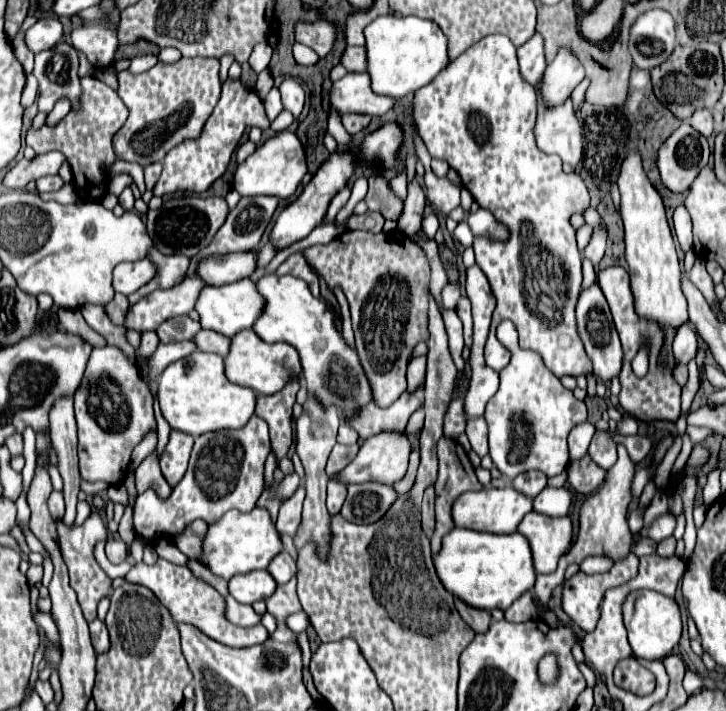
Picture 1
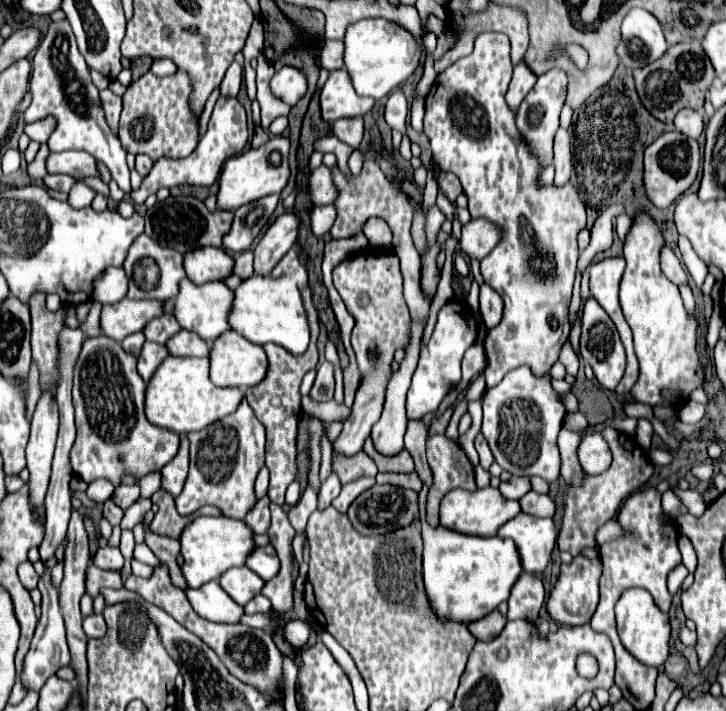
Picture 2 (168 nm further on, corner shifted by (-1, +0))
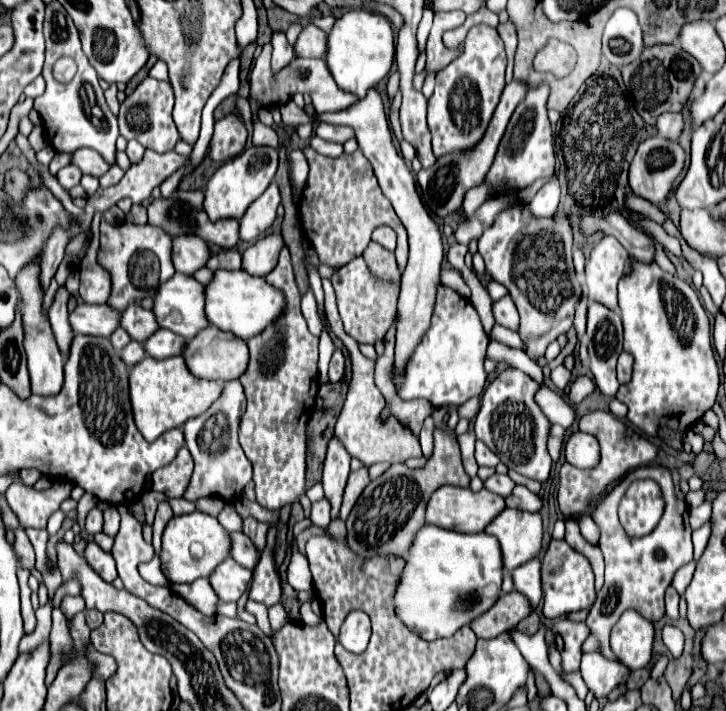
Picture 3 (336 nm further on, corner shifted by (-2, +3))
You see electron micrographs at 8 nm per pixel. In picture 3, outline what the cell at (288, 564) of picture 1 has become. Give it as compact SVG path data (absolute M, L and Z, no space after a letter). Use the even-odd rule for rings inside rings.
M231 532L231 558L241 566L253 570L257 564L257 550L243 532Z

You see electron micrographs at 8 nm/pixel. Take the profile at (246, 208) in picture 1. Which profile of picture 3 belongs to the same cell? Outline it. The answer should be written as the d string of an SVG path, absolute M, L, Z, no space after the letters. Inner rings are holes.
M275 182L269 184L269 188L259 196L245 212L245 216L239 220L241 222L241 240L243 242L253 242L257 240L275 220L275 210L279 206L279 188Z

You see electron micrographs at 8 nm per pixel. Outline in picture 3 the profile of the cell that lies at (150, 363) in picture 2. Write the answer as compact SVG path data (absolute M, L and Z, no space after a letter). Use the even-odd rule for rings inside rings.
M131 340L123 350L121 350L121 360L125 362L125 366L127 368L131 368L133 364L137 364L137 360L141 360L141 358L145 358L145 350L141 348L141 342L135 342L135 340Z

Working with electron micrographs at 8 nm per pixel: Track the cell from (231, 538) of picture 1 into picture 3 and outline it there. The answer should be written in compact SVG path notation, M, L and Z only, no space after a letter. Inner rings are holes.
M203 512L173 516L163 530L159 558L165 578L173 584L189 584L197 578L207 578L213 568L221 564L221 560L229 558L229 532L223 532L221 524L217 524L213 516L207 516Z

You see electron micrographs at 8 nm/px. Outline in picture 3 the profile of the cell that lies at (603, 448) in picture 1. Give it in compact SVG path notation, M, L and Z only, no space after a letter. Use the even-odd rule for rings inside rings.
M573 432L563 448L565 460L577 468L593 468L597 464L597 440L583 432Z

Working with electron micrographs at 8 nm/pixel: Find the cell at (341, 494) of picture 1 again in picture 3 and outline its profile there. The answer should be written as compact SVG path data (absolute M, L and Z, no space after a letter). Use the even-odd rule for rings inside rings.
M359 468L349 474L349 482L347 482L347 488L343 494L343 504L341 504L341 520L347 520L353 504L357 502L357 498L361 496L361 492L365 490L367 484L369 484L367 468Z

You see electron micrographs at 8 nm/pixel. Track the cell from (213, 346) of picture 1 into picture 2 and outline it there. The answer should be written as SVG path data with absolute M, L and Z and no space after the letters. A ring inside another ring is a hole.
M180 331L166 345L170 355L176 357L208 357L212 349L212 343L204 341L200 335L192 331Z

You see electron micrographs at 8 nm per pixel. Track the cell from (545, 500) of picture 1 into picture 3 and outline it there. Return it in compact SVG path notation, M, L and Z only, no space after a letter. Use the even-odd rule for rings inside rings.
M515 486L513 492L505 498L505 506L517 508L517 510L527 510L527 512L539 512L541 498L533 492L529 492L525 486Z

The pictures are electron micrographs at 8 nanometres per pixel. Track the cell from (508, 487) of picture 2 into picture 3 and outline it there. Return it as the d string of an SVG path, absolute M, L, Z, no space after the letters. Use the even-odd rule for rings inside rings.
M493 474L489 476L485 482L485 488L493 494L499 494L499 496L509 496L511 488L515 486L515 482L509 478L509 476L501 476L501 474Z

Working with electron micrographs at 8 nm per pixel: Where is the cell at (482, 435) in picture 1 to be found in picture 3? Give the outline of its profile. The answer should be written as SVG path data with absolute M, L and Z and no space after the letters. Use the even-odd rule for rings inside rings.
M477 442L477 450L475 450L475 460L479 466L491 466L495 468L499 464L499 458L483 444L483 442Z

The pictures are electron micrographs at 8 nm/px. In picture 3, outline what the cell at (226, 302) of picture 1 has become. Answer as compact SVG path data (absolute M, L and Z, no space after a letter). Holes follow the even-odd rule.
M175 274L171 280L167 280L165 284L161 284L153 296L153 314L157 318L159 328L171 330L183 338L193 338L197 332L201 332L201 328L209 326L209 322L205 320L205 296L201 292L201 286L193 276L185 276L185 274Z

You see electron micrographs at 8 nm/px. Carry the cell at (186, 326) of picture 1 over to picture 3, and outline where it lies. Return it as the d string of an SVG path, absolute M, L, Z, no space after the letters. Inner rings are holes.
M129 304L119 318L119 326L137 342L143 342L145 338L149 338L149 334L153 334L157 330L157 322L153 320L153 312L151 310L143 310L137 304Z

